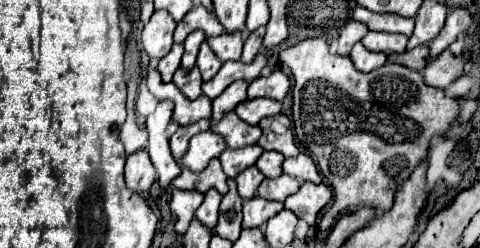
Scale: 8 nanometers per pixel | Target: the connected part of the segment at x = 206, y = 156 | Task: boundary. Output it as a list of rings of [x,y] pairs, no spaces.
[[[206,130],[200,132],[196,136],[192,136],[190,140],[190,148],[184,154],[184,166],[190,168],[192,172],[200,172],[208,166],[208,162],[216,156],[220,156],[220,152],[226,150],[226,140],[224,136]]]

